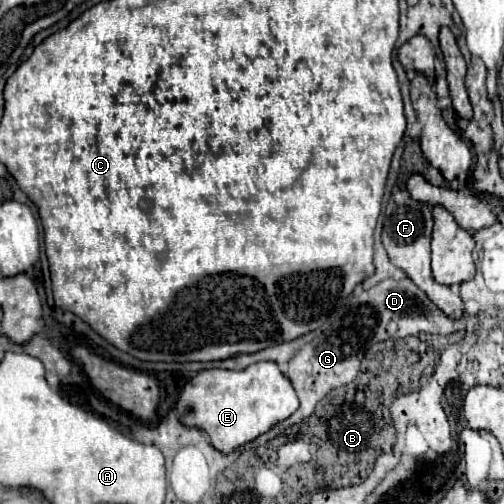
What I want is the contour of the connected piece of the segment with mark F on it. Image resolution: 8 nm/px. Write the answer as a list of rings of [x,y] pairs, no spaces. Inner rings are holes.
[[[395,206],[383,220],[383,246],[389,254],[389,260],[401,268],[419,290],[423,290],[429,300],[441,310],[445,312],[447,318],[457,320],[463,316],[463,300],[459,296],[453,294],[453,290],[449,286],[437,284],[431,276],[431,228],[433,228],[433,218],[431,218],[431,206]]]

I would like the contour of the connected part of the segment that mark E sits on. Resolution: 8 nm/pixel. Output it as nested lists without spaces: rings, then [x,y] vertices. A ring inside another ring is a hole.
[[[257,362],[247,370],[203,370],[191,378],[175,404],[179,422],[187,428],[199,428],[209,434],[213,448],[229,454],[269,432],[277,422],[289,418],[299,408],[291,382],[281,374],[275,362]]]

